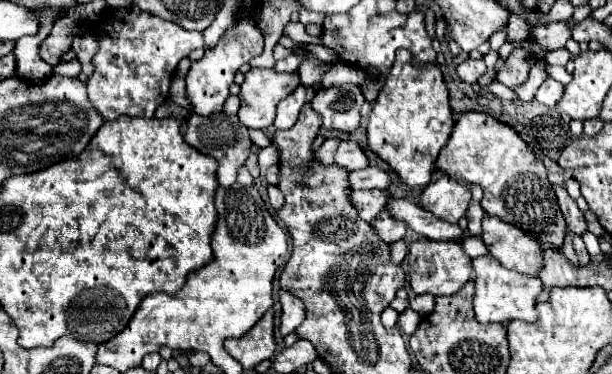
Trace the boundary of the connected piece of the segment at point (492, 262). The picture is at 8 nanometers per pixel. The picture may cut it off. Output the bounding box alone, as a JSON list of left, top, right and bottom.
[472,255,542,323]

